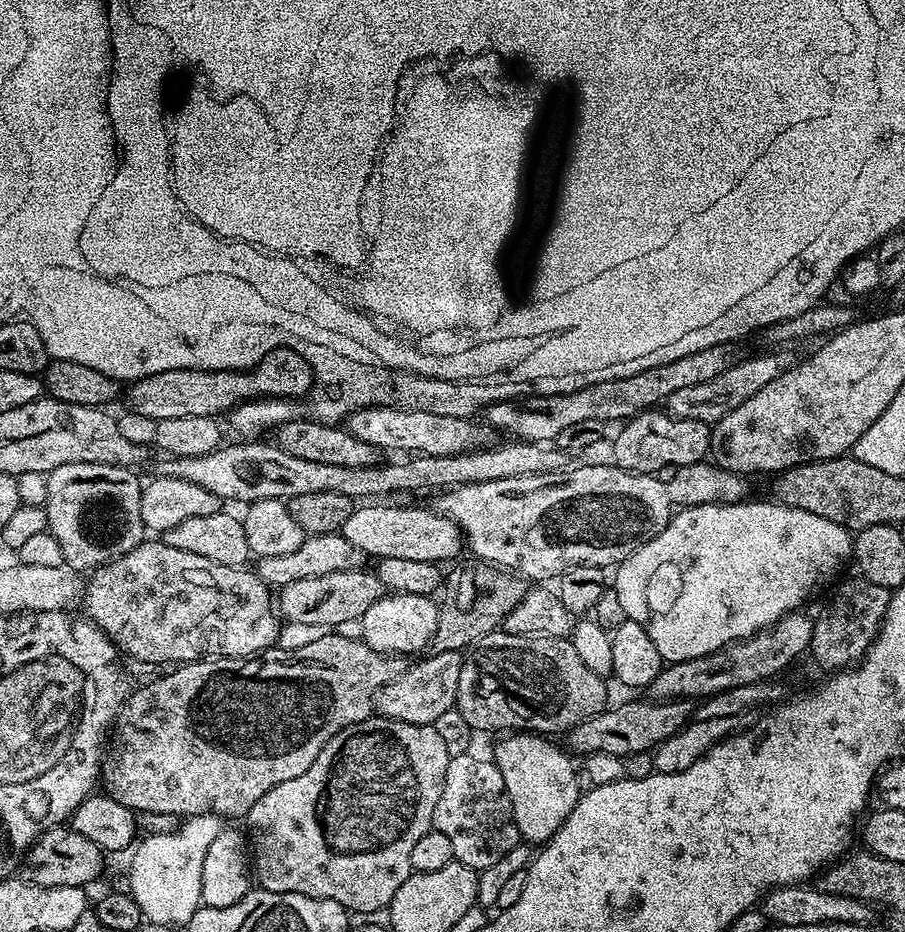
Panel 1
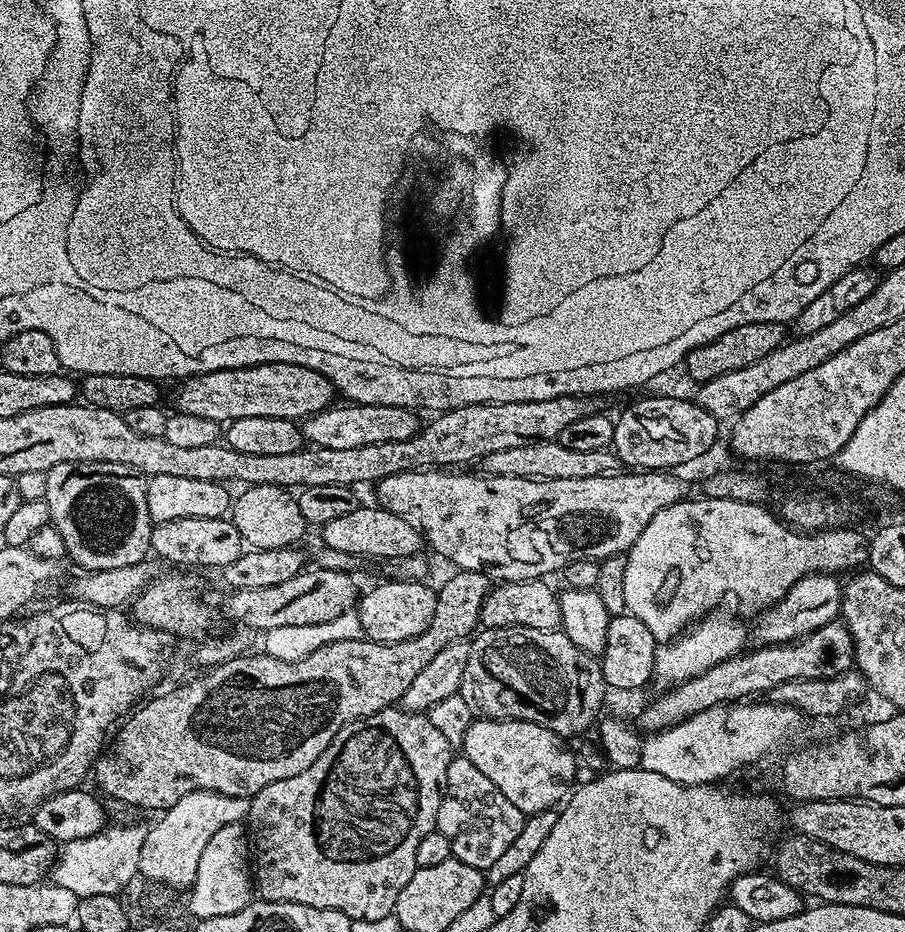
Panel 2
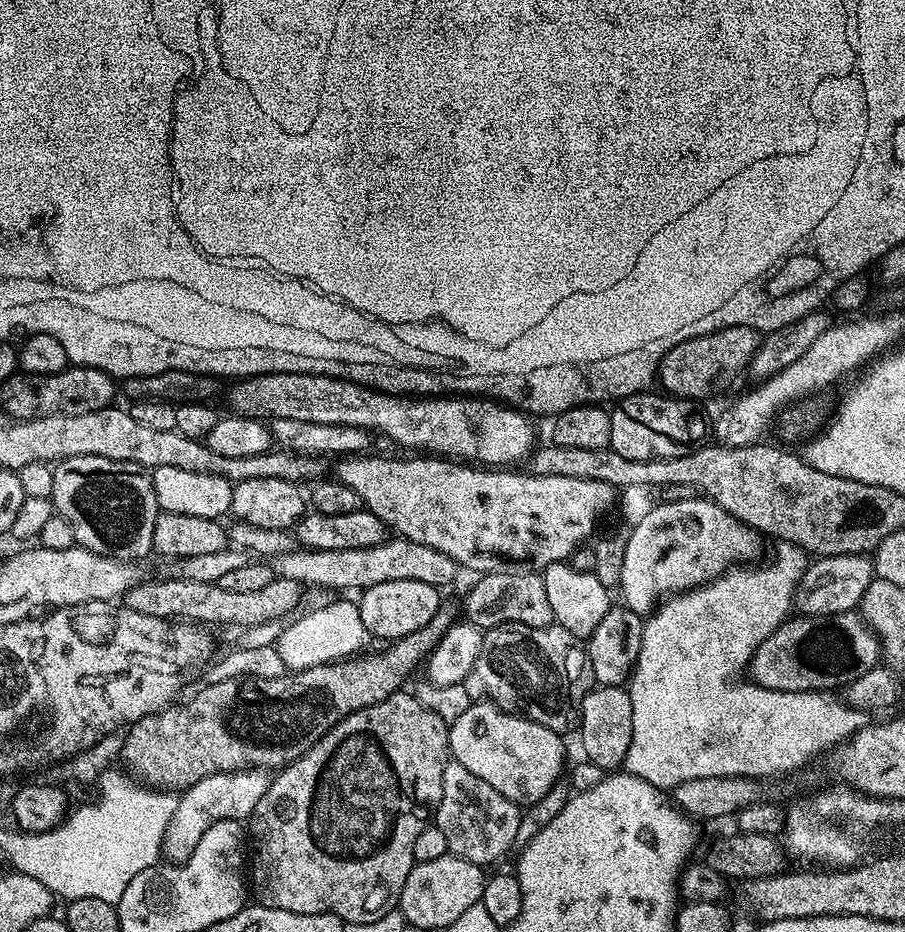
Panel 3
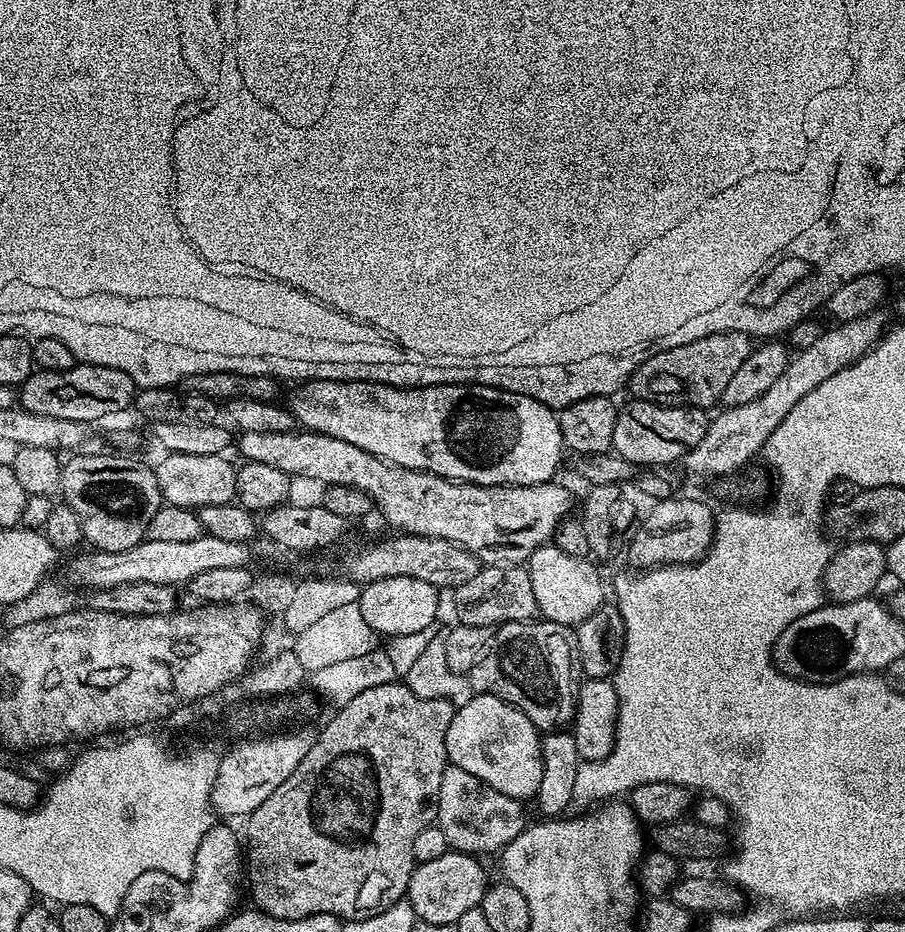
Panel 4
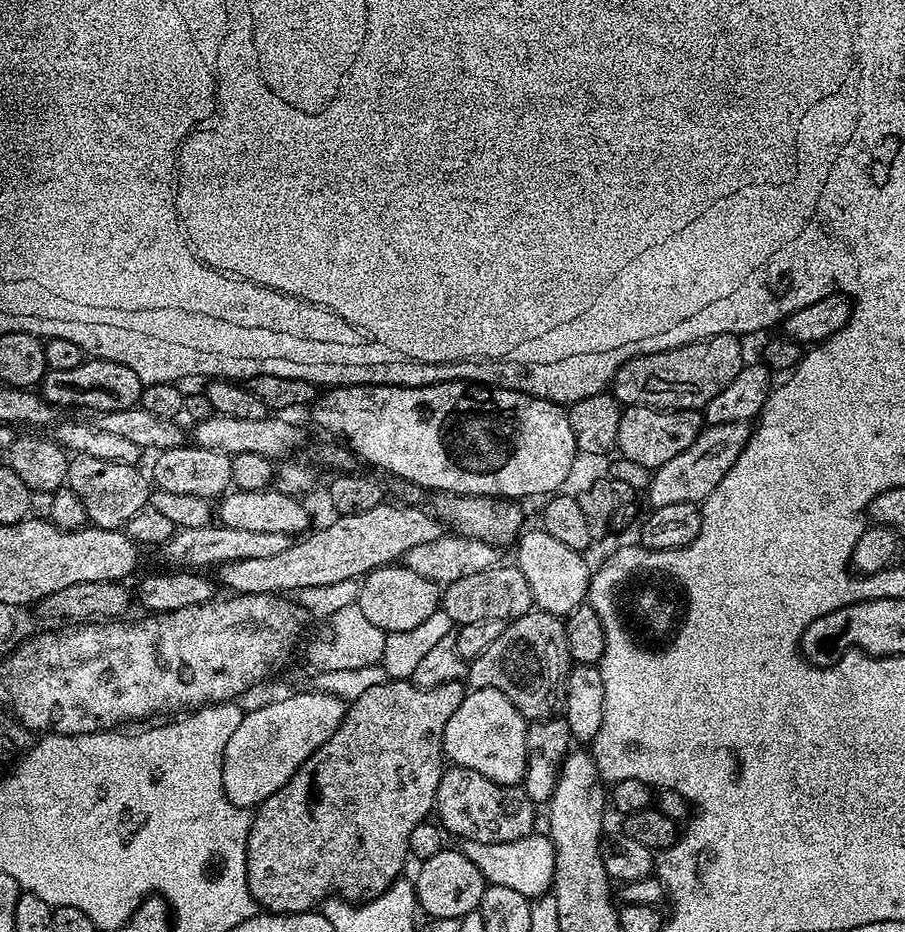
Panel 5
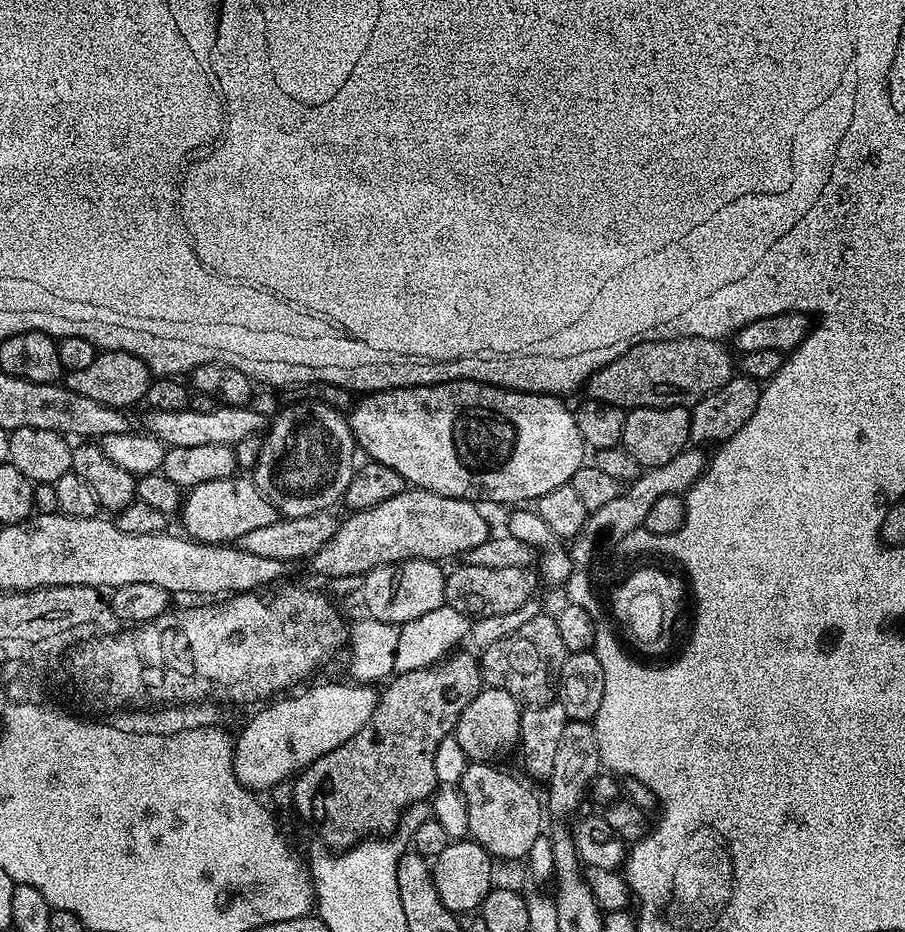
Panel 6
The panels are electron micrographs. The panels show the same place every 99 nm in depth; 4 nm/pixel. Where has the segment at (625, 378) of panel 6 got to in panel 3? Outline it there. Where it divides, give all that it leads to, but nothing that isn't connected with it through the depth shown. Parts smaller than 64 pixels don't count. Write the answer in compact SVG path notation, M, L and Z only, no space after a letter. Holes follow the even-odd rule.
M730 326L729 328L718 328L715 332L701 332L698 337L680 342L660 359L658 384L660 380L661 386L664 387L661 389L673 398L704 402L707 396L716 396L723 388L728 388L735 382L736 375L739 372L741 375L754 358L761 341L761 333L746 326Z

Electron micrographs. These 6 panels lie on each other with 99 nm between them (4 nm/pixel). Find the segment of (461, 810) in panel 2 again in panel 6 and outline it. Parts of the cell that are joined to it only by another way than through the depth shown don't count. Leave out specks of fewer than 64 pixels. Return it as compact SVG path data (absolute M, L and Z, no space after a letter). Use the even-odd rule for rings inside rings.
M472 762L467 766L469 768L460 776L458 789L466 804L466 815L469 819L469 837L482 845L488 851L489 856L497 861L520 859L523 861L530 852L532 845L534 845L534 840L542 833L542 826L540 826L541 797L539 800L522 781L515 780L510 773L496 768L500 766L495 763Z

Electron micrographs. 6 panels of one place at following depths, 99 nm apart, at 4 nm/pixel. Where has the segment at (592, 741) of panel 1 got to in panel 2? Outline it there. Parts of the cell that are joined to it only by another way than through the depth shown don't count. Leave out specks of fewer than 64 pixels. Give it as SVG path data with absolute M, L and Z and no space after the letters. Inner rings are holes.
M831 622L813 633L806 634L787 644L765 644L753 647L753 652L743 651L715 664L710 670L694 678L684 680L681 684L671 685L657 700L652 700L640 712L639 731L644 734L661 732L681 724L694 714L708 710L719 704L744 702L767 694L778 682L794 682L802 678L834 678L853 667L852 638L840 622Z

